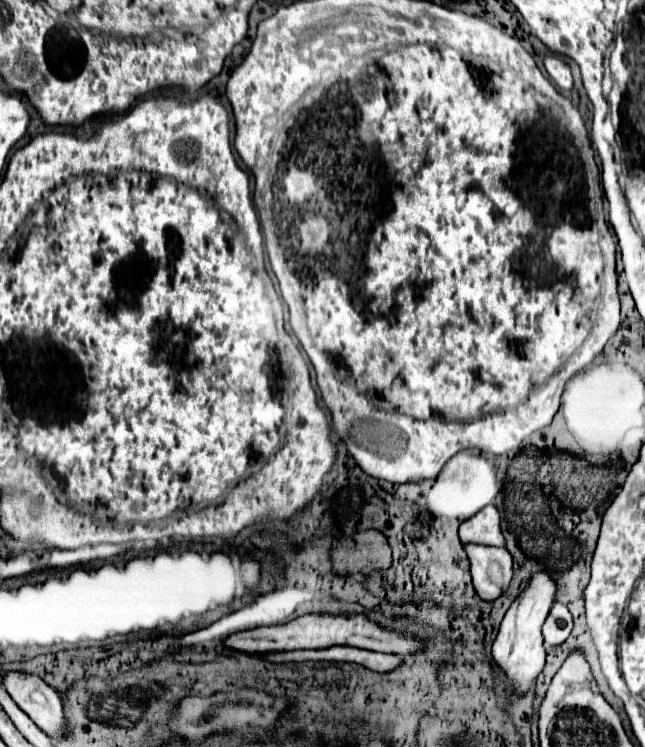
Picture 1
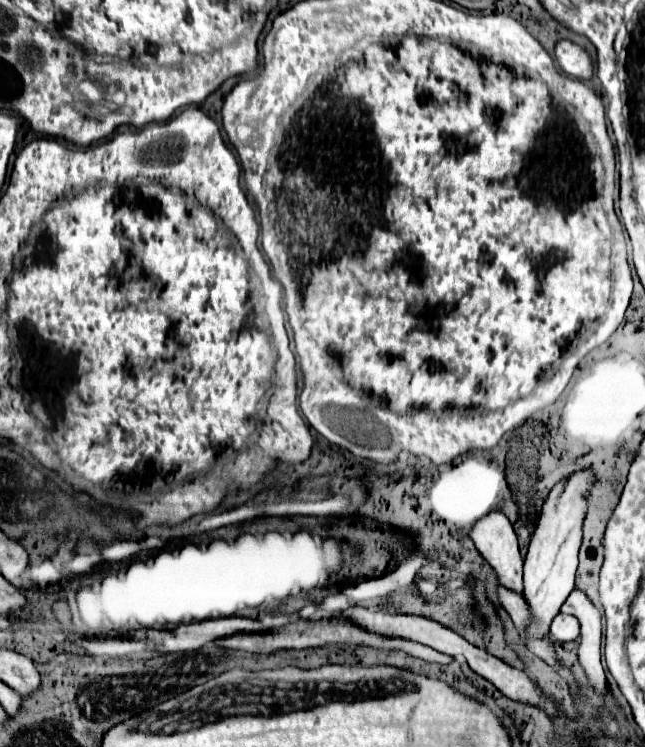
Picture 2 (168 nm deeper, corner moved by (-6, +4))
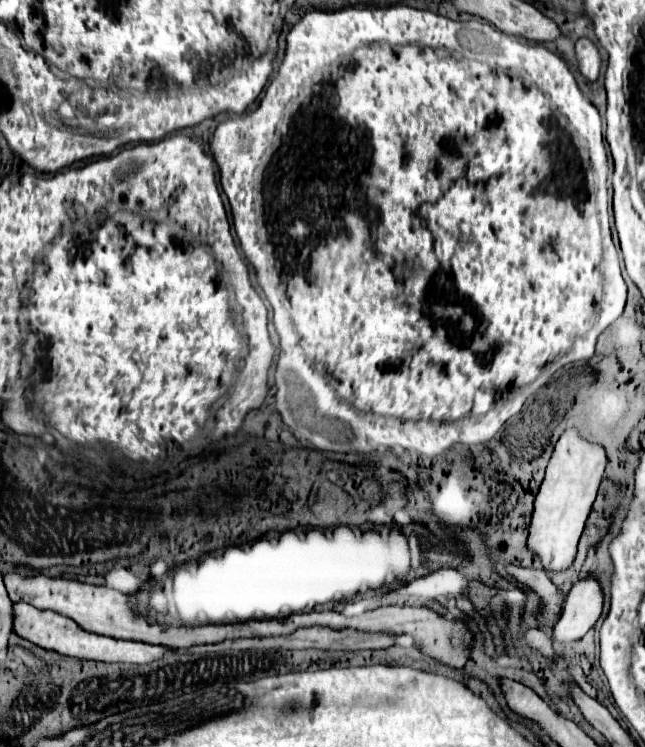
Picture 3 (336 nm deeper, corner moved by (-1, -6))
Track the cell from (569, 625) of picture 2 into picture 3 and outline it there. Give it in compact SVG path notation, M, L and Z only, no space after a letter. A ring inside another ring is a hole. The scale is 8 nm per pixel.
M586 578L572 586L570 600L566 600L566 614L552 628L554 642L566 646L580 640L598 620L602 612L602 590L598 580Z

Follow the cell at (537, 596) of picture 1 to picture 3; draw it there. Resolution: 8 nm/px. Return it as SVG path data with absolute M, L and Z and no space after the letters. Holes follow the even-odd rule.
M566 430L548 462L546 478L534 500L534 514L528 534L528 550L540 558L546 572L566 572L578 550L578 540L592 510L600 480L606 468L606 452L602 446L590 444L580 438L576 430Z

